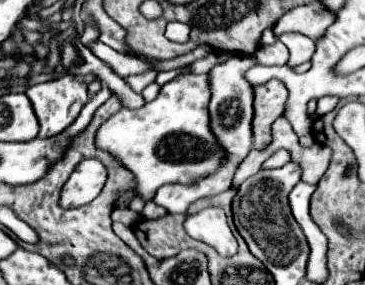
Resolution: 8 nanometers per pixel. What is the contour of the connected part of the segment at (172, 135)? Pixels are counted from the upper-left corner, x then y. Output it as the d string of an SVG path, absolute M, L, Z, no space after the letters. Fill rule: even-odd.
M183 72L175 80L167 82L153 102L145 104L139 110L123 108L115 116L111 116L107 124L103 124L97 132L97 144L99 148L111 152L127 170L135 174L137 194L143 196L145 200L151 200L157 188L163 184L195 184L203 176L215 172L215 168L219 168L225 162L225 152L221 144L215 140L215 134L211 132L209 102L211 102L209 76Z

